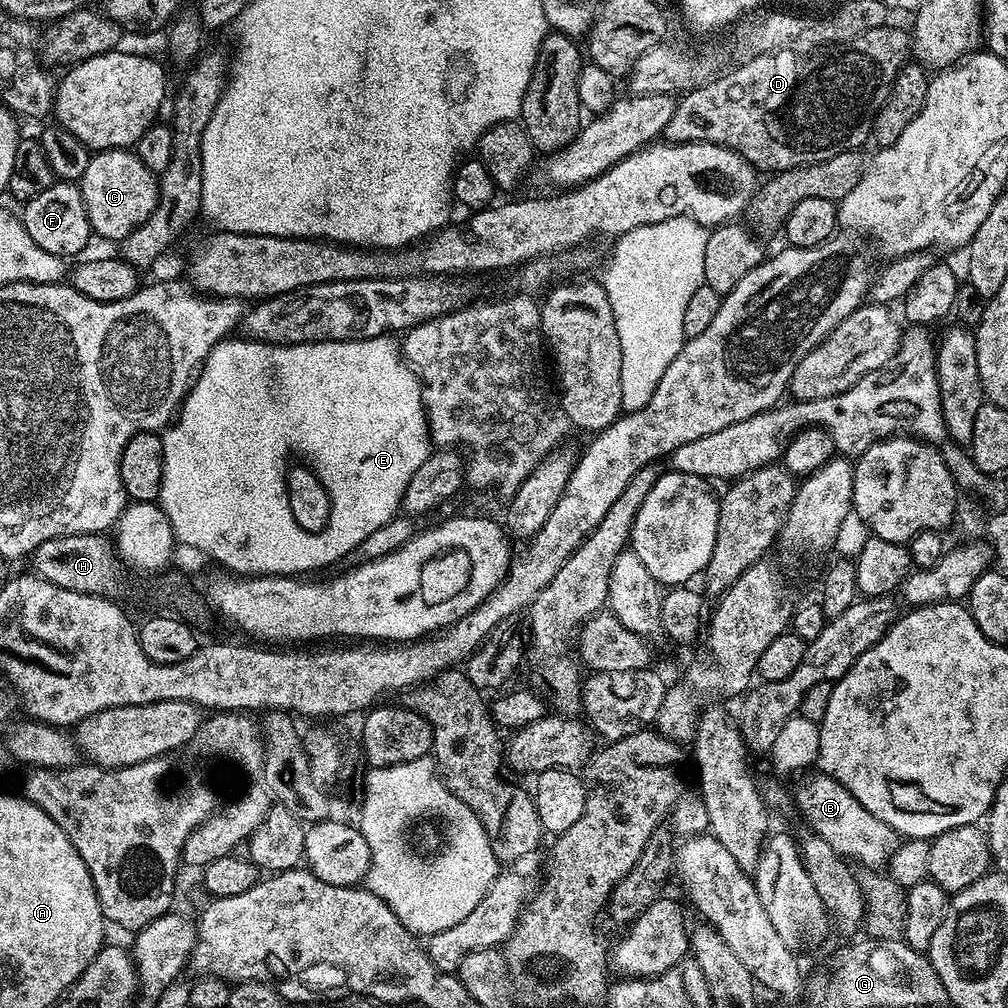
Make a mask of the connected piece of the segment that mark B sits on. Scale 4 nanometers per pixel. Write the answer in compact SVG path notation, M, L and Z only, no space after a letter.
M823 774L808 776L800 784L800 789L795 789L794 804L800 807L800 816L805 820L811 831L817 832L838 855L843 856L849 862L857 860L860 866L868 870L880 870L887 865L888 860L894 854L894 850L902 843L900 833L895 832L882 818L874 818L846 786L842 786L834 778Z

